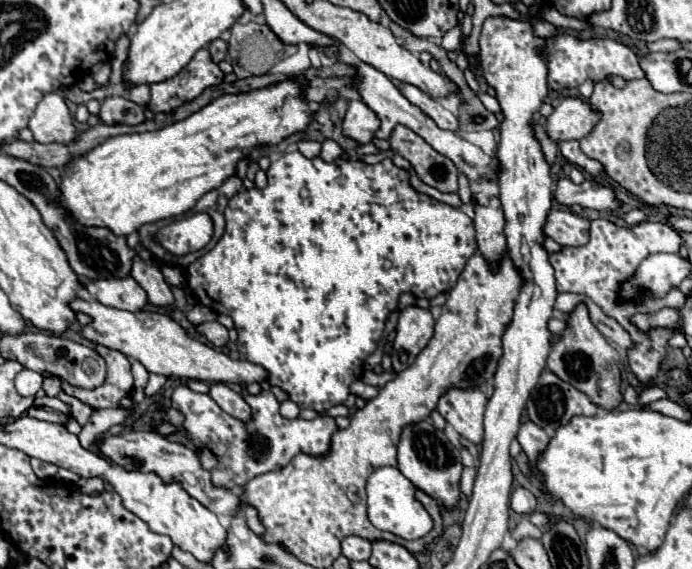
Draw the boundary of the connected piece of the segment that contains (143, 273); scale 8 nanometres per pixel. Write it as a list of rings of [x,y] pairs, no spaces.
[[[139,254],[133,260],[131,276],[137,280],[137,284],[147,292],[149,302],[155,306],[167,306],[173,304],[171,286],[163,280],[163,274],[157,266],[147,264]]]

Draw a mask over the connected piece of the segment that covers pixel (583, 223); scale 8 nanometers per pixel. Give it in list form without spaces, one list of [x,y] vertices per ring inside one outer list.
[[[551,210],[543,232],[561,246],[581,246],[585,240],[589,240],[589,224],[589,218],[579,214],[567,210]]]

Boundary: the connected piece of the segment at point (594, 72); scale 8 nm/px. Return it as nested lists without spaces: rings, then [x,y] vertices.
[[[559,34],[557,38],[549,38],[545,42],[543,50],[547,50],[549,88],[555,92],[561,92],[565,88],[579,88],[587,80],[591,80],[595,84],[607,82],[609,76],[621,76],[625,80],[645,78],[645,72],[641,72],[639,56],[631,48],[627,48],[615,40],[607,40],[607,38],[581,40],[573,34]]]

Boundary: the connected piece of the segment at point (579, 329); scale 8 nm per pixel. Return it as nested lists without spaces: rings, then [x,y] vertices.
[[[577,304],[577,308],[567,318],[565,330],[551,344],[551,352],[547,358],[549,370],[555,376],[559,376],[561,380],[565,380],[567,384],[571,384],[573,388],[587,394],[597,406],[611,410],[611,408],[619,406],[619,402],[623,400],[623,396],[619,392],[621,376],[619,376],[617,364],[619,364],[619,352],[593,326],[593,322],[589,320],[589,310],[585,308],[585,304]]]

